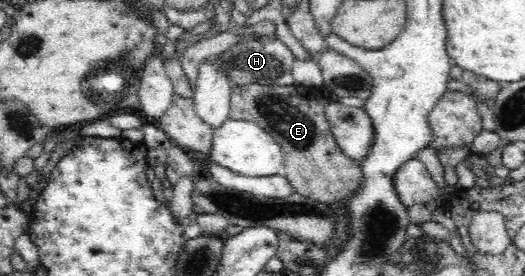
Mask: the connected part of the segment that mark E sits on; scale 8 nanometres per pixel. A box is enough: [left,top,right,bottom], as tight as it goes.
[230,86,360,203]

